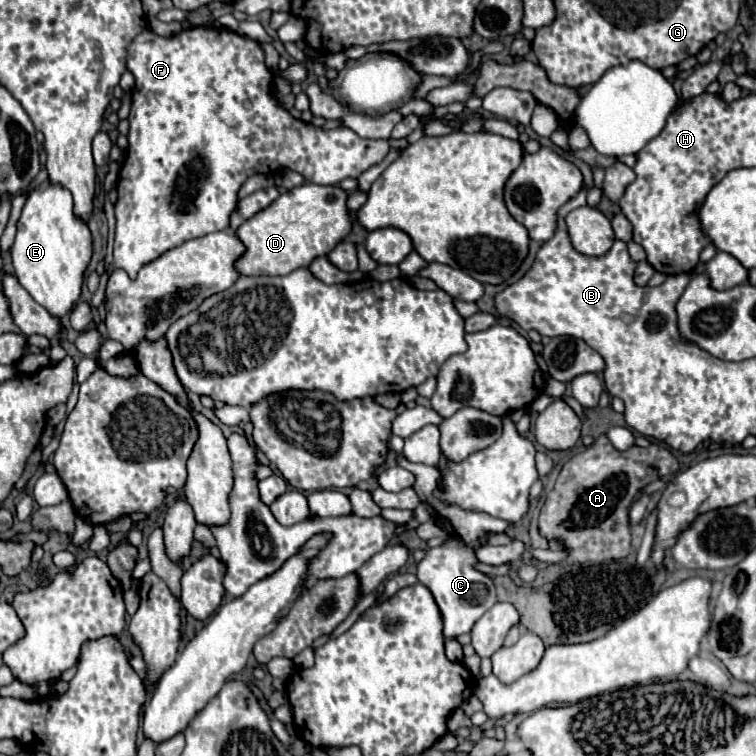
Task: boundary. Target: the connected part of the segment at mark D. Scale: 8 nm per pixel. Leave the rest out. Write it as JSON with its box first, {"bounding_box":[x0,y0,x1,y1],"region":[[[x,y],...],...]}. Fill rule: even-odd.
{"bounding_box":[237,185,351,275],"region":[[[299,185],[239,227],[237,237],[245,243],[247,253],[237,261],[237,269],[243,275],[287,275],[299,267],[309,267],[315,257],[333,251],[351,227],[347,191],[337,185]]]}

